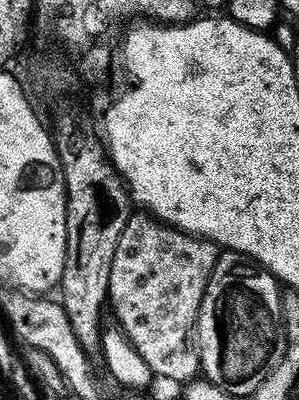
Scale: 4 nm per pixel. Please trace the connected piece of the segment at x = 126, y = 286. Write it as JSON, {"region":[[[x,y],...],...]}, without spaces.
{"region":[[[150,215],[138,216],[128,216],[121,231],[121,239],[117,239],[117,251],[113,255],[113,267],[109,271],[107,288],[109,309],[110,312],[111,309],[115,312],[115,317],[119,320],[116,321],[118,328],[127,334],[133,347],[137,347],[141,359],[149,363],[156,378],[164,377],[167,381],[191,381],[195,376],[200,376],[201,365],[198,360],[195,362],[195,357],[191,354],[189,338],[195,327],[195,318],[199,315],[199,304],[205,295],[209,275],[217,263],[221,249],[214,241],[194,237],[191,233],[182,233],[181,230],[165,225]]]}

